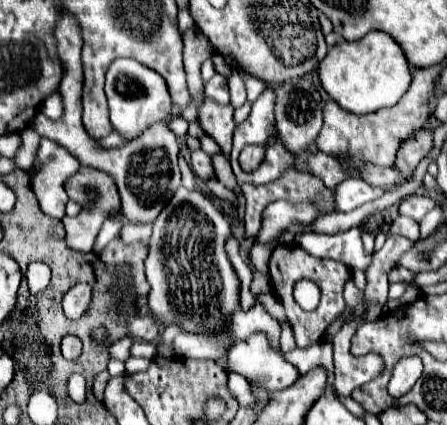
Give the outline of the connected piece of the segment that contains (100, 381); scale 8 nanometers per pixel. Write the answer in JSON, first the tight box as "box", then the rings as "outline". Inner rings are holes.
{"box":[91,372,109,400],"outline":[[[101,372],[101,374],[95,376],[93,386],[91,386],[91,392],[93,392],[93,396],[95,396],[97,400],[101,400],[103,390],[105,390],[105,386],[107,386],[107,380],[109,380],[109,374],[107,374],[107,372]]]}

